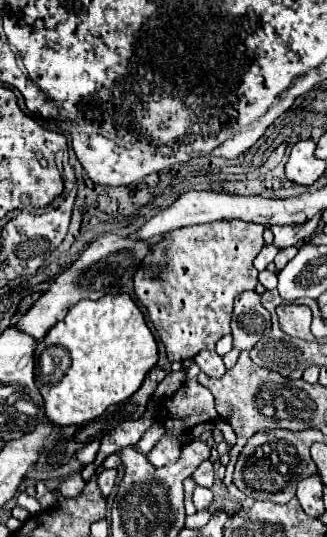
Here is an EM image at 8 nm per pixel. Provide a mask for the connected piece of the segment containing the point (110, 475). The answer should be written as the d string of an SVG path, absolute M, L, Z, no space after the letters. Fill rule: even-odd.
M104 469L100 475L98 475L98 485L102 489L102 495L110 495L112 487L114 487L114 481L116 481L116 475L118 471L116 469Z

